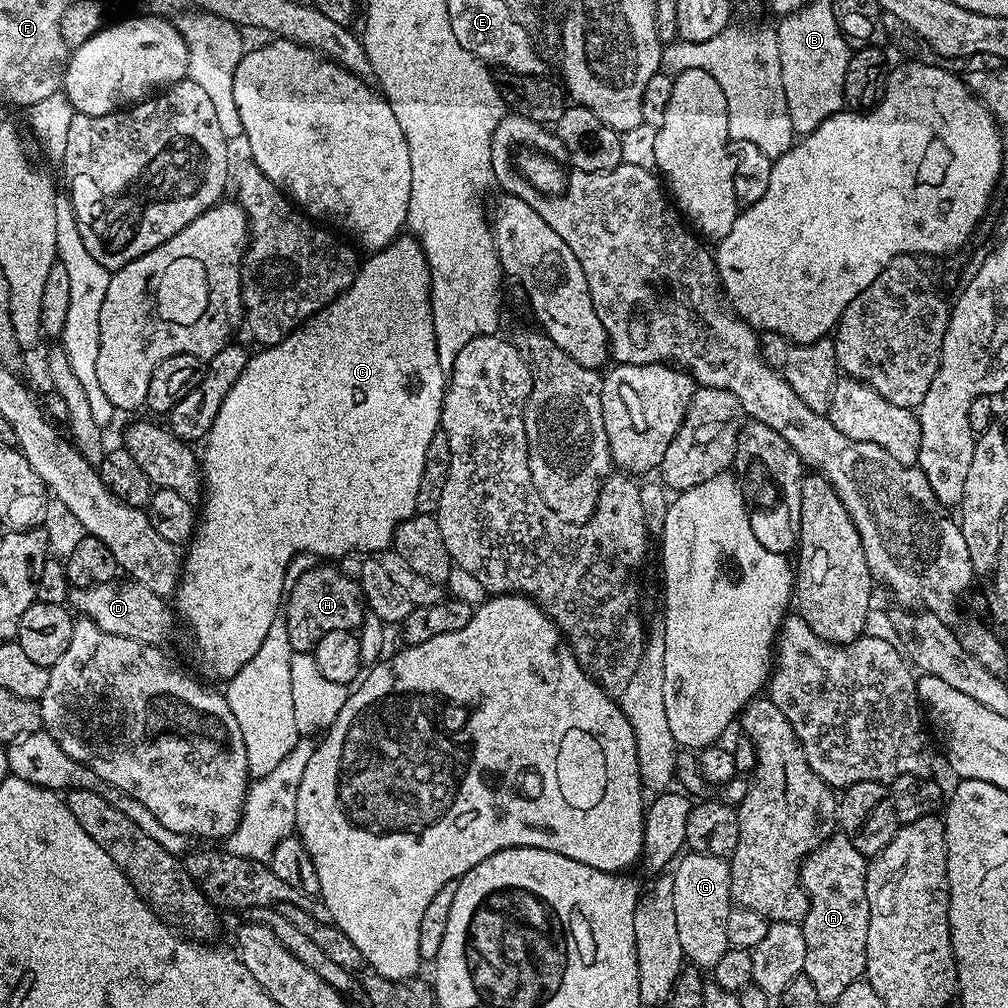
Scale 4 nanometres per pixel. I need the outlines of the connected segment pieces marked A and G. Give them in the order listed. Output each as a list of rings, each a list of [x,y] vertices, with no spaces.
[[[833,834],[825,844],[819,844],[800,865],[800,884],[808,895],[808,913],[802,921],[806,938],[806,962],[802,975],[814,982],[814,994],[818,994],[822,1002],[836,1001],[846,986],[866,973],[866,930],[870,926],[870,902],[866,902],[864,885],[867,873],[868,860],[857,850],[852,839],[843,834]]]
[[[689,851],[675,861],[675,868],[671,873],[674,913],[684,959],[689,965],[710,970],[730,947],[726,938],[726,918],[730,918],[734,901],[729,861]]]

